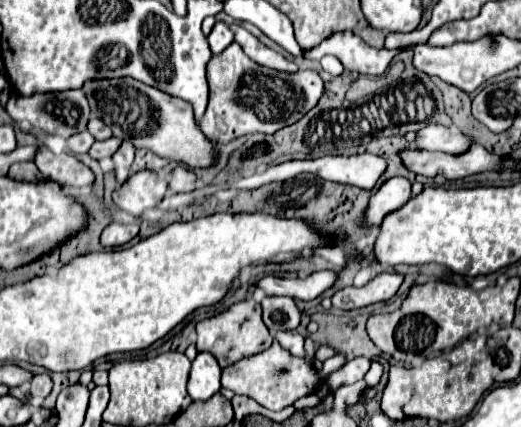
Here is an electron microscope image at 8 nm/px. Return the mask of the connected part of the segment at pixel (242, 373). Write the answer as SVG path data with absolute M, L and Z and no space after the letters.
M271 345L271 349L263 353L257 353L249 359L241 359L225 367L221 371L221 387L231 389L235 395L247 395L271 411L281 411L283 407L293 405L297 399L315 393L321 387L321 381L325 381L329 373L341 369L345 363L347 363L347 357L341 357L341 353L333 355L331 359L319 365L303 357L291 355L281 345Z

